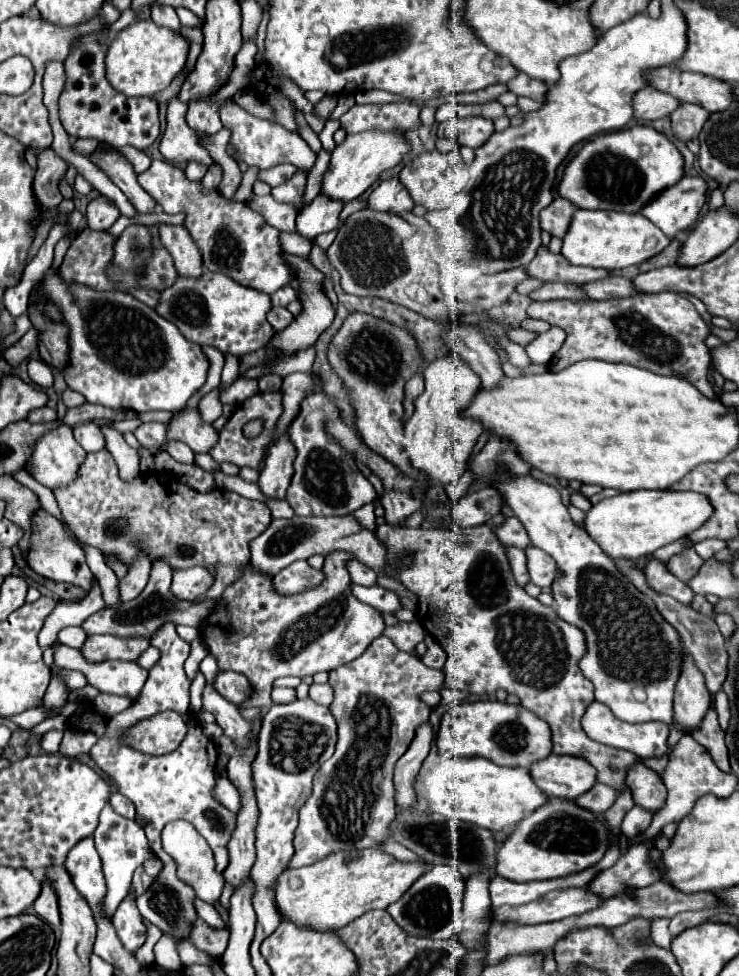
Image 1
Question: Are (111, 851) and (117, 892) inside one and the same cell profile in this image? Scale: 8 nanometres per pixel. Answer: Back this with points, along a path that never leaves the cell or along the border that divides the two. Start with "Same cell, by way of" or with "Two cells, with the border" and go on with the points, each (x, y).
Same cell, by way of (117, 872)

